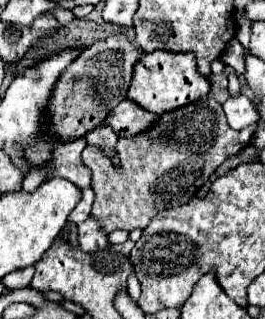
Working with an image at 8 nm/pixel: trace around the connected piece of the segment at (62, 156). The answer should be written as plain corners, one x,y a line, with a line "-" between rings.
80,138
76,142
68,142
68,144
56,144
54,152
52,152
52,162
48,166
54,168
52,176
60,176
66,178
70,182
74,182
78,188
86,188
90,186
90,172
88,168
84,168
80,154
86,148
86,140

